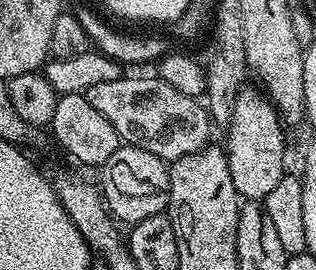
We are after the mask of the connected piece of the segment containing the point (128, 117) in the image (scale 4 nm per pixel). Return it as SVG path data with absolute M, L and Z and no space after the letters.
M122 74L115 82L99 83L83 94L115 126L125 144L134 144L166 162L195 154L210 143L211 119L206 105L200 99L179 94L175 86L167 86L156 75Z

